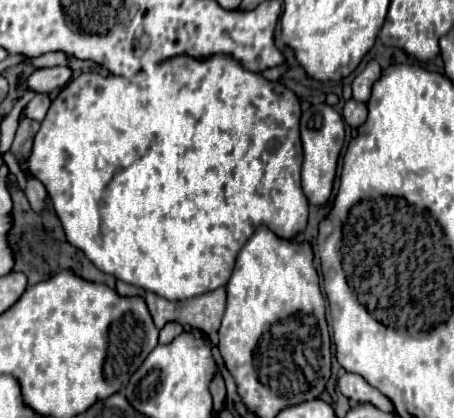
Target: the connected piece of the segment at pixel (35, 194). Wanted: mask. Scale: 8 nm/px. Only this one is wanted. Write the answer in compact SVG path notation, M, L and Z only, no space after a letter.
M27 178L27 190L25 190L25 194L27 194L29 204L33 206L33 210L41 210L41 206L45 206L47 192L45 192L45 188L41 186L39 180L35 180L35 178Z

